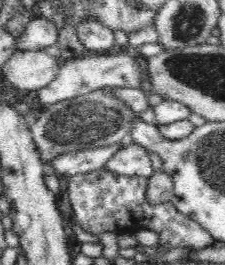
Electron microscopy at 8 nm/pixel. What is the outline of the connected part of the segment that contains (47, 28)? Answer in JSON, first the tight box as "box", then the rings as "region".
{"box":[16,16,60,51],"region":[[[41,16],[29,22],[25,33],[16,42],[16,51],[43,51],[46,47],[58,44],[60,31],[53,20]]]}

